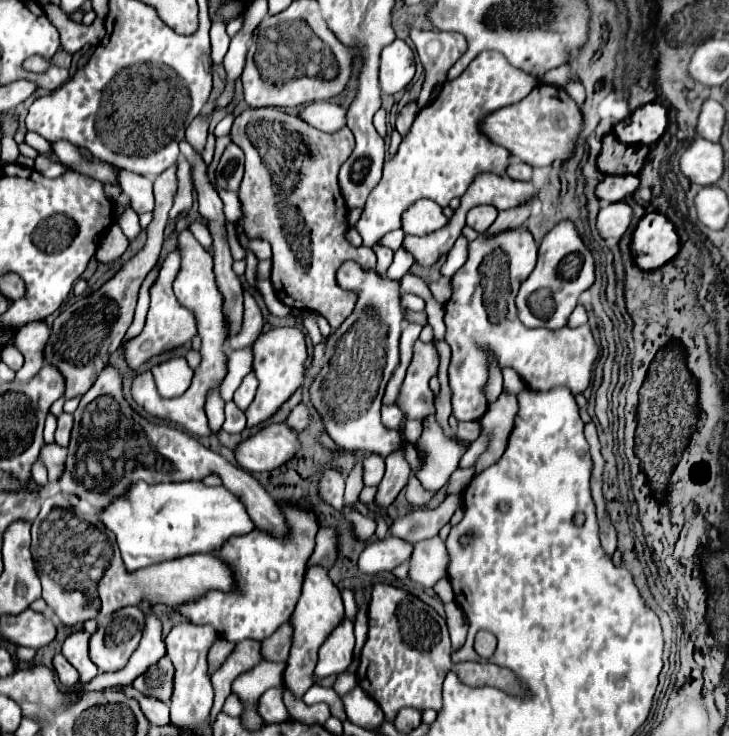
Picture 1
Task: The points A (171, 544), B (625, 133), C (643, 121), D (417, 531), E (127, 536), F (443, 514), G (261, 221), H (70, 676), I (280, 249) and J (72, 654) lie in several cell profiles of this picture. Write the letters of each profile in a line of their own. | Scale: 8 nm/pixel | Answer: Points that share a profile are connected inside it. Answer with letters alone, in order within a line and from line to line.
A E
B C
D F
G I
H
J

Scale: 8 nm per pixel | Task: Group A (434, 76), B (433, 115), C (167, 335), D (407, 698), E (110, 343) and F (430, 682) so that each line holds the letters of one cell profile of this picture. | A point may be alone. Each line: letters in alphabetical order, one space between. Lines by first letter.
A
B
C
D F
E

